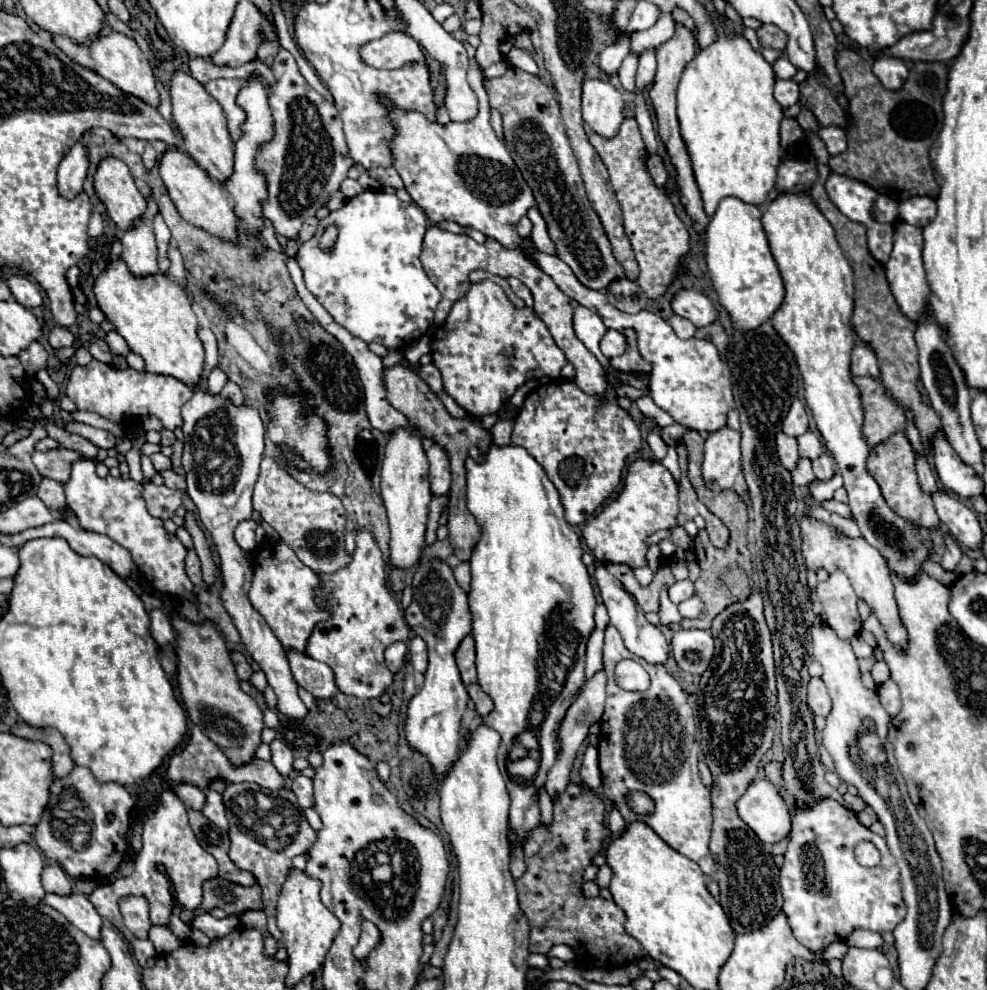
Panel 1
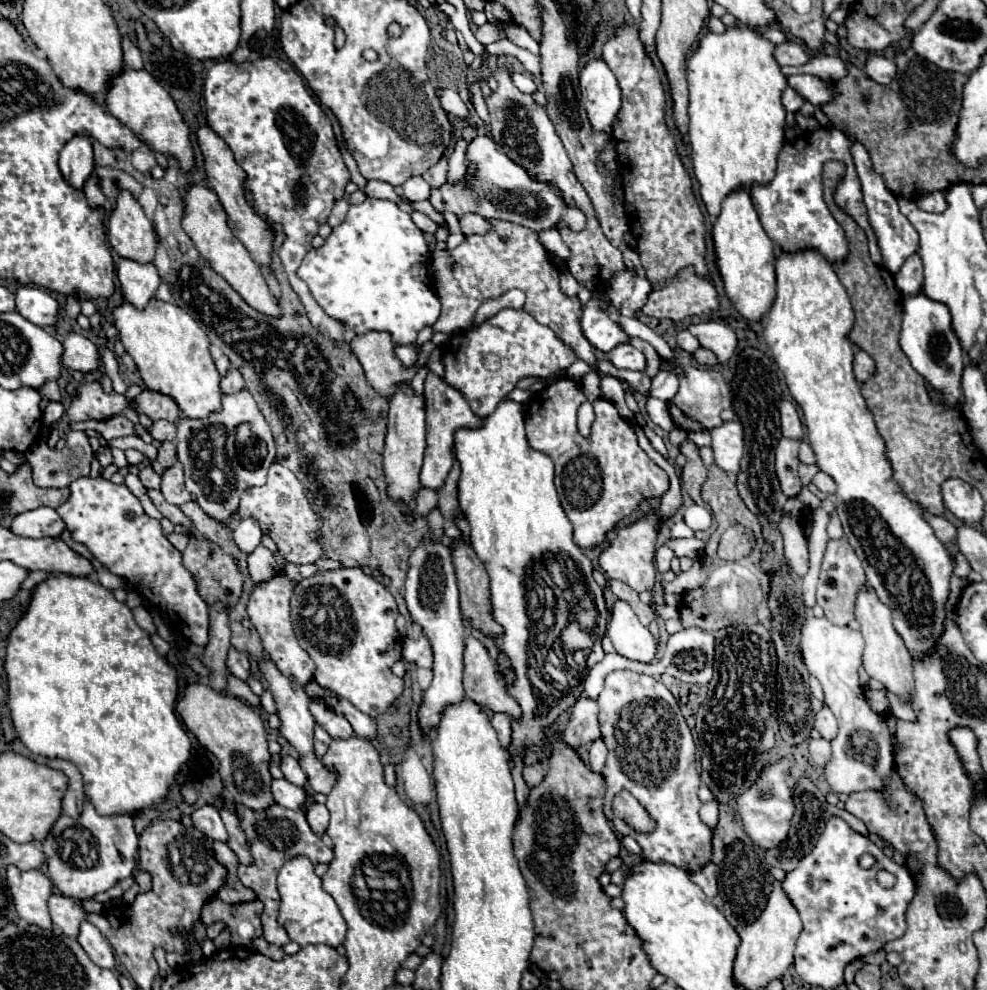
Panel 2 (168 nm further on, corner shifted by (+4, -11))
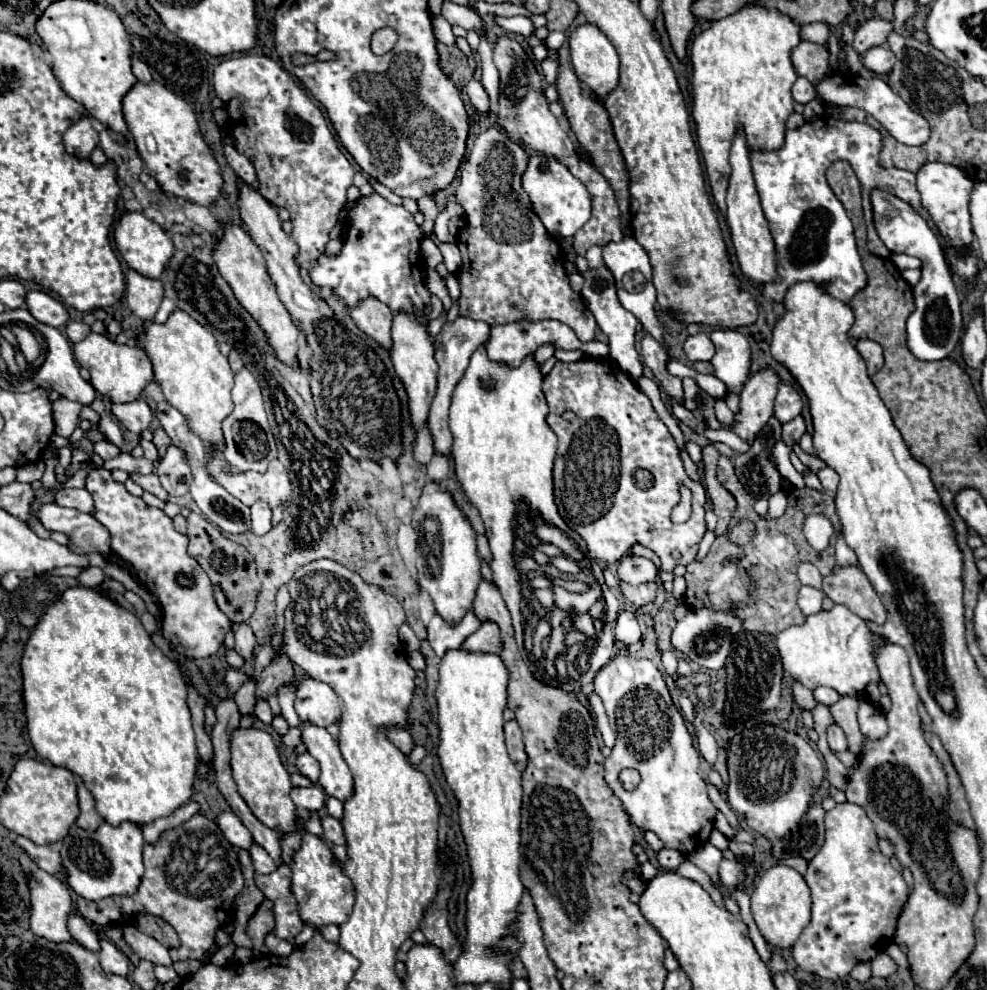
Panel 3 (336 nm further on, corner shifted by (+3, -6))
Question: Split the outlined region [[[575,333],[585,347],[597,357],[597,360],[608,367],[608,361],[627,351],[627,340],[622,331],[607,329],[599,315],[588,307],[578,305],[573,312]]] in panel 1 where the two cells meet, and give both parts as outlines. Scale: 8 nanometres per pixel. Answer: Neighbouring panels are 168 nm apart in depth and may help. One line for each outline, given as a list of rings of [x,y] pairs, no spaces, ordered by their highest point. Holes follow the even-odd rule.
[[[578,305],[573,312],[573,326],[575,333],[585,347],[597,357],[597,360],[603,364],[604,368],[608,367],[608,361],[600,348],[600,342],[604,335],[607,334],[607,326],[599,315],[591,311],[588,307]]]
[[[609,329],[607,334],[604,335],[602,342],[600,342],[600,348],[603,352],[603,356],[609,361],[613,357],[623,355],[623,353],[627,351],[626,337],[622,331]]]

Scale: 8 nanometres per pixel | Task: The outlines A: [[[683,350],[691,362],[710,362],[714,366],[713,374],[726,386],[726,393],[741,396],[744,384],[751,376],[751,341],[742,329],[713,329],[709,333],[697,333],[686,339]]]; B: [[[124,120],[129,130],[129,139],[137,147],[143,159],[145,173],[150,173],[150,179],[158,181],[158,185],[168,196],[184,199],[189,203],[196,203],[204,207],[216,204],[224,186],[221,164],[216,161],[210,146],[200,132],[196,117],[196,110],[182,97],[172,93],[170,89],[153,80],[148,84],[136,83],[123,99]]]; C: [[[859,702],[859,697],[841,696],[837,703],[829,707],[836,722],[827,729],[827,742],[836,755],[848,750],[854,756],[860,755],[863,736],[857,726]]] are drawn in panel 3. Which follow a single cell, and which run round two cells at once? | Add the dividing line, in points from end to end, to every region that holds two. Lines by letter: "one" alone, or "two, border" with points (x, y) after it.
A: two, border (708, 333), (715, 348), (710, 361)
B: one
C: two, border (837, 720), (838, 726), (845, 735), (849, 749)

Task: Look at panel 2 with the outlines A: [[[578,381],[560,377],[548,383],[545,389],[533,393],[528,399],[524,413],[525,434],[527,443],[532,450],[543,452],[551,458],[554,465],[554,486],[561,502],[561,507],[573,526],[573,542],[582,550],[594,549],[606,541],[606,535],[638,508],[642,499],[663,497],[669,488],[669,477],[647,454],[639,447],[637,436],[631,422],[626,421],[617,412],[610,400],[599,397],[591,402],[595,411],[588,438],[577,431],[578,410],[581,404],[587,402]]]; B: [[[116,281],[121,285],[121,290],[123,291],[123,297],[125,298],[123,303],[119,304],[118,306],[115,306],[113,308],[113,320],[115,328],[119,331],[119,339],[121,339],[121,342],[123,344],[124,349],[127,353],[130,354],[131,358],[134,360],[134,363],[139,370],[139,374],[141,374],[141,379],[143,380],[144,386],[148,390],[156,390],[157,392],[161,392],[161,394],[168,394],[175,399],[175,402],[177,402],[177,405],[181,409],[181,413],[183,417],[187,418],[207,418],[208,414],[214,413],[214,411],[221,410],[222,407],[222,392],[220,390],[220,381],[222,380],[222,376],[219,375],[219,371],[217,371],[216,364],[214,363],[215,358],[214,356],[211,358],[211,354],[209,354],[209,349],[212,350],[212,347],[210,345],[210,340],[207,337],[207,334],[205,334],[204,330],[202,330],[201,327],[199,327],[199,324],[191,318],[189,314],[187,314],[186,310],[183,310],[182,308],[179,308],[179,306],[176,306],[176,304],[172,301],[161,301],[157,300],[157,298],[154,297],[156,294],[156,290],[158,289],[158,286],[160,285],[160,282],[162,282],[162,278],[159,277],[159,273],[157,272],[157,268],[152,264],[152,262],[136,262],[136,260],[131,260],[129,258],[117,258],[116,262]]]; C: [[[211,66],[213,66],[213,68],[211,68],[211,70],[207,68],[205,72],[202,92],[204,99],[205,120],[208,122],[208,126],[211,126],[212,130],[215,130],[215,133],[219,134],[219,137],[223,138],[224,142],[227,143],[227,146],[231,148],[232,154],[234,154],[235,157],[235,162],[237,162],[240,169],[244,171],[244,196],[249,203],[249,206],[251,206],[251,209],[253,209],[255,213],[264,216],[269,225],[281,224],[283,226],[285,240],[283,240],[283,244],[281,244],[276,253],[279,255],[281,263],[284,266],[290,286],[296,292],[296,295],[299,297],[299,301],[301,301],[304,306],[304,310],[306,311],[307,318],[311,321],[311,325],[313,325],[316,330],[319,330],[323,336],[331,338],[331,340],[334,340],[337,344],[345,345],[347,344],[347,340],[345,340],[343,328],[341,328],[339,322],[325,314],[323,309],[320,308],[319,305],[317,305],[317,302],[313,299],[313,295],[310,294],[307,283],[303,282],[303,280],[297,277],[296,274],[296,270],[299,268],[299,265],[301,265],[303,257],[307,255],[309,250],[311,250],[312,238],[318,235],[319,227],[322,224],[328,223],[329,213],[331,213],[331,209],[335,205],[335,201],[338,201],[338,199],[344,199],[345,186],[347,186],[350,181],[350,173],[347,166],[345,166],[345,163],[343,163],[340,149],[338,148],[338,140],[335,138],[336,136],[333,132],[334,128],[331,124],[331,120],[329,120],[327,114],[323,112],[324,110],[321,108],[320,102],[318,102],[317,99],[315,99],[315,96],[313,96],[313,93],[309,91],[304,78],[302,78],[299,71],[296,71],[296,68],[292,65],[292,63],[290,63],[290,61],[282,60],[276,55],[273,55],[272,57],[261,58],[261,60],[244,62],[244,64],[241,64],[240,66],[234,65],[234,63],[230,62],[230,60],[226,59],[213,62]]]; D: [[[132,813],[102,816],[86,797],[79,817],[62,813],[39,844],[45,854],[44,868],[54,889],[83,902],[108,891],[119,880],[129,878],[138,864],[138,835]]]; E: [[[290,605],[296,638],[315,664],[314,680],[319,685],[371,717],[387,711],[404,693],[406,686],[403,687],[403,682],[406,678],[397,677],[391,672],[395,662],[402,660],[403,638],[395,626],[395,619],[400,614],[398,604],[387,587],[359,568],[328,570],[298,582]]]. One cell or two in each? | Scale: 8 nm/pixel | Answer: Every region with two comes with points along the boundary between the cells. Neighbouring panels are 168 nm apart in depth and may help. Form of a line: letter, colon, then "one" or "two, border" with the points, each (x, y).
A: one
B: two, border (153, 296), (147, 302), (147, 305), (142, 308), (132, 305), (126, 299), (124, 300)
C: one
D: one
E: one

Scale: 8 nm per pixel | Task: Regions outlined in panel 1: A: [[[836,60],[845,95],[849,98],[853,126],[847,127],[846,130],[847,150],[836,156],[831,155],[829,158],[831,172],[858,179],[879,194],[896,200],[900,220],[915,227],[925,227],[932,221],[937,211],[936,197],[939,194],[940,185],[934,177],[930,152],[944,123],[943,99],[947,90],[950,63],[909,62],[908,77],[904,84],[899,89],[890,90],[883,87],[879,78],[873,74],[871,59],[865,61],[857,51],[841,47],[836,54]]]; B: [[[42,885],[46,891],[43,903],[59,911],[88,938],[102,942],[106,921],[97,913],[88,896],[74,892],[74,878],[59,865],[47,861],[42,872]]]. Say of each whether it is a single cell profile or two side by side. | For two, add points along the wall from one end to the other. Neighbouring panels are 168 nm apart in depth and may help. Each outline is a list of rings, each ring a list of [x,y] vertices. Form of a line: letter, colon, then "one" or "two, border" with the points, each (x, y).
A: two, border (935, 198), (926, 195), (916, 195), (898, 202)
B: two, border (73, 892), (66, 895), (50, 892), (46, 894)

